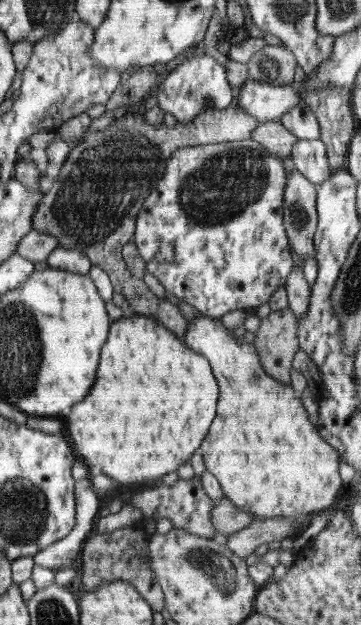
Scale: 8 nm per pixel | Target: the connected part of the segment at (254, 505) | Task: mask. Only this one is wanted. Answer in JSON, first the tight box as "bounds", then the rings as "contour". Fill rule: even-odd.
{"bounds":[181,316,345,527],"contour":[[[198,316],[188,321],[186,329],[181,339],[194,353],[203,355],[209,361],[218,382],[217,417],[201,443],[206,471],[217,479],[227,498],[239,509],[253,514],[255,519],[285,518],[295,520],[302,527],[308,526],[313,515],[321,514],[320,511],[333,505],[339,489],[345,486],[339,474],[340,453],[309,422],[308,413],[292,386],[271,378],[263,370],[254,345],[246,343],[241,336],[233,335],[220,318]],[[275,419],[291,421],[281,421],[277,425],[269,423]]]}

